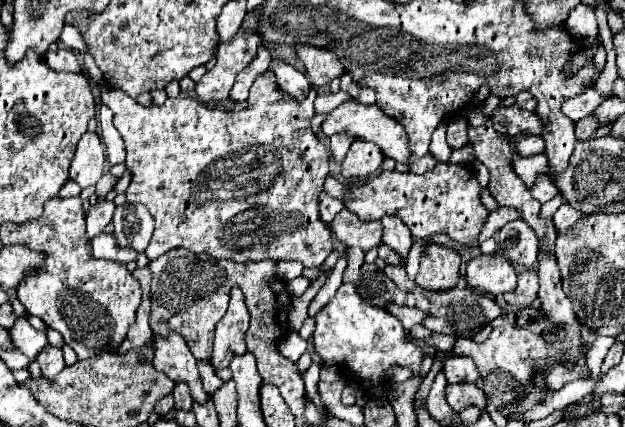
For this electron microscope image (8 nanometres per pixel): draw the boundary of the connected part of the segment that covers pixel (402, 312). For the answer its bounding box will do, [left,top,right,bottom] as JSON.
[386,303,424,329]

